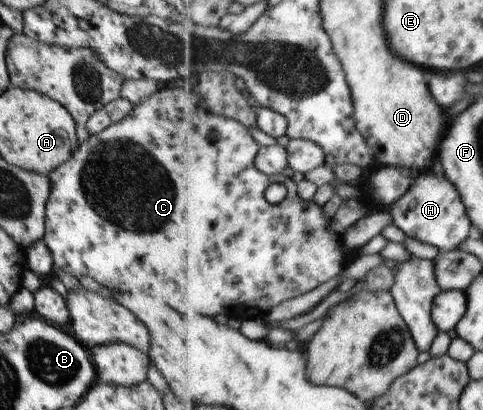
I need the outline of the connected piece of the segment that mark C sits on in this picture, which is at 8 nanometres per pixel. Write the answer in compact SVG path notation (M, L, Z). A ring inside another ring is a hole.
M180 83L163 86L154 95L135 105L124 119L113 123L99 134L90 135L86 142L79 144L66 163L49 173L51 192L45 205L43 240L52 252L53 274L57 275L57 269L64 269L78 281L81 275L89 275L112 293L118 290L130 293L134 299L144 295L152 301L166 301L170 307L185 314L196 312L212 317L226 315L226 319L240 317L241 320L264 318L284 301L310 293L318 289L322 283L336 279L336 275L344 271L342 233L332 229L331 219L323 206L315 199L307 201L299 194L299 183L294 179L284 174L270 175L260 171L257 159L261 149L247 125L240 120L210 111L208 100L198 94L194 87L187 90ZM272 183L283 183L288 189L286 199L279 204L272 204L266 199L266 191Z

